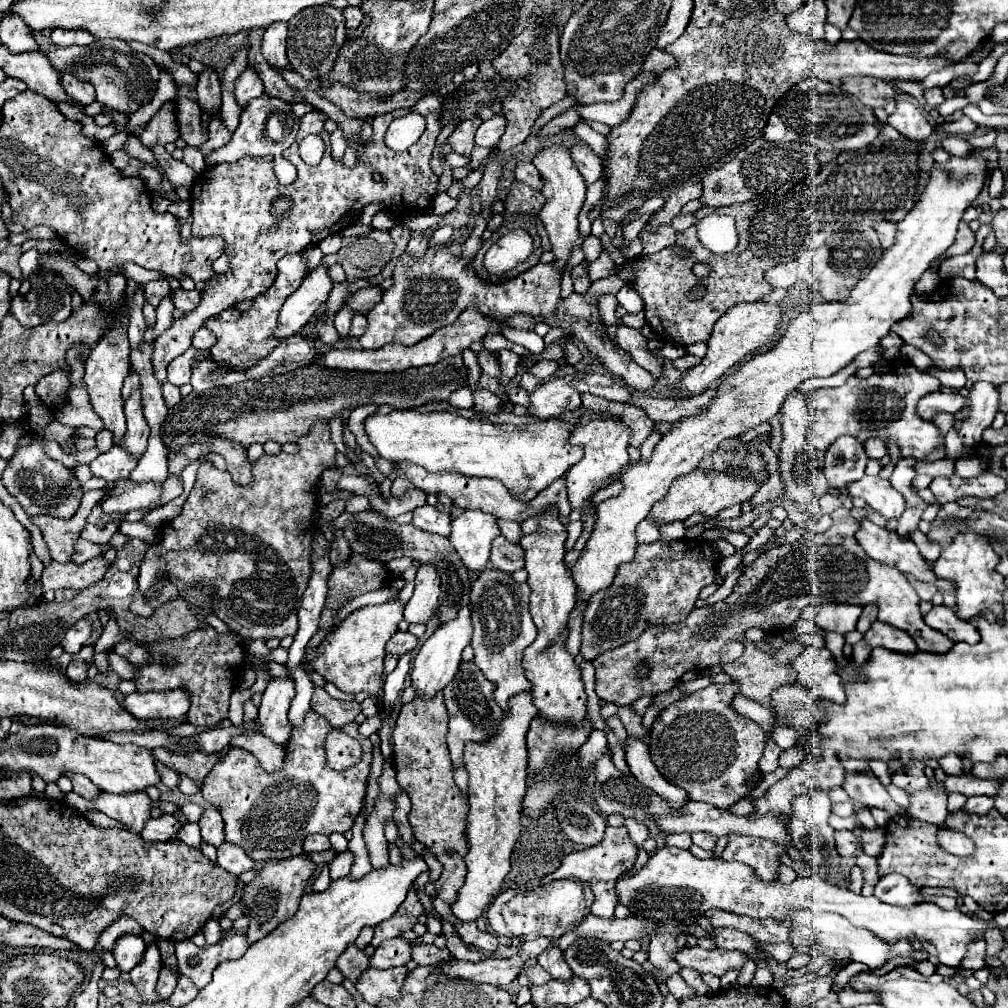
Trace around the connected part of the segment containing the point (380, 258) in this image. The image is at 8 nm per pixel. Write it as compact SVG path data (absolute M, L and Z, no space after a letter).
M373 229L369 231L367 235L361 235L361 237L355 237L355 239L343 239L343 247L339 249L339 263L343 265L345 269L345 275L347 275L347 281L357 281L359 277L375 277L381 273L381 269L389 263L391 259L391 251L393 251L393 241L391 241L391 235L389 231L379 231L379 229Z

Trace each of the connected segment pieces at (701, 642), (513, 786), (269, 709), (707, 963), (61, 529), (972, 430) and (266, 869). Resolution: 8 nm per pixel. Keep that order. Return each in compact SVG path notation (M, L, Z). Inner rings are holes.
M797 541L797 545L785 543L767 549L757 557L743 571L733 593L725 601L693 609L681 623L653 625L651 629L645 629L639 639L597 657L593 661L597 671L597 695L603 703L611 701L617 705L629 705L643 695L669 691L685 671L719 665L721 647L727 641L744 643L747 629L759 627L765 633L769 633L771 627L789 629L793 621L799 619L799 611L805 605L823 601L861 607L875 603L879 607L879 621L907 631L921 651L947 653L953 647L951 639L923 621L919 613L921 599L901 571L873 561L857 543L845 549L841 545L805 545L805 541ZM641 663L649 665L649 673L639 679L635 667Z
M521 693L509 699L509 709L499 721L497 735L483 743L465 743L465 767L469 771L469 817L467 817L467 839L469 853L465 855L467 877L453 903L453 913L459 921L475 921L483 909L501 891L501 883L509 873L509 859L513 845L517 843L521 829L521 801L527 789L527 745L525 735L531 719L537 717L537 707L531 701L531 693Z
M275 677L269 681L261 705L259 705L259 721L261 733L273 739L275 743L289 741L289 721L287 711L289 703L295 697L295 681L291 677Z
M683 947L681 951L673 953L673 959L677 959L677 963L681 967L691 967L695 971L703 973L713 973L717 977L721 977L723 973L727 973L733 967L743 967L747 957L745 953L737 953L737 951L727 951L727 949L703 949L703 947Z
M110 481L104 489L87 491L83 495L81 509L77 511L77 515L71 521L61 521L61 519L47 517L47 515L31 517L33 525L39 527L39 531L43 533L43 539L49 547L49 553L51 553L53 561L57 561L57 563L71 561L73 545L77 543L81 529L85 527L85 517L89 515L93 505L97 505L97 501L101 501L101 498L114 486L115 482Z
M985 381L975 383L969 391L969 415L961 419L959 437L965 447L975 447L981 443L981 433L993 423L999 407L999 393L995 385Z
M297 855L291 859L281 859L281 861L267 861L255 875L255 879L251 879L245 887L243 887L243 895L239 897L239 901L243 903L243 915L249 917L249 927L247 927L247 941L255 943L261 937L269 935L279 923L291 919L299 907L299 899L305 893L307 881L311 879L311 875L317 871L317 865L305 855Z

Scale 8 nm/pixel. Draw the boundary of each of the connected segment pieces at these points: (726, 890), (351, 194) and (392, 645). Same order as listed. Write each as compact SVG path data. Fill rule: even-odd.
M679 847L659 849L633 877L621 877L621 881L617 881L617 895L619 901L631 909L631 913L639 913L651 919L679 919L685 923L713 907L755 919L779 919L795 909L823 909L845 917L855 927L875 933L885 943L895 943L899 939L907 939L909 933L915 933L921 941L931 941L937 947L939 961L951 969L961 967L961 959L967 953L967 943L975 939L977 931L995 927L995 923L969 917L959 909L941 909L935 903L923 903L915 907L887 905L875 895L863 897L861 893L837 887L817 873L797 877L789 885L781 883L779 879L767 883L759 879L745 863L729 863L715 857L697 859Z
M431 93L421 97L413 111L419 111L427 119L427 129L421 135L419 143L409 147L403 153L389 149L383 143L385 131L395 117L409 113L411 109L399 109L385 115L377 115L373 119L373 141L359 151L355 167L347 167L341 161L331 157L329 147L329 133L325 131L325 113L307 113L301 117L301 129L297 133L297 141L315 133L321 135L325 141L325 157L319 165L311 167L301 161L299 157L299 143L295 141L283 157L289 159L299 175L297 181L291 185L281 185L273 173L273 157L243 157L237 163L221 163L207 167L203 173L197 175L191 187L191 215L193 215L193 229L197 237L211 237L219 235L225 241L225 255L229 259L229 269L225 273L215 275L213 279L205 281L201 291L201 301L193 313L185 313L181 319L173 323L161 337L155 341L153 349L153 369L159 383L167 381L167 365L181 353L191 347L193 333L203 327L203 323L211 317L217 317L221 311L231 309L233 305L255 299L257 295L265 293L269 285L273 285L277 277L277 261L289 253L301 253L309 245L321 243L325 237L341 233L349 225L355 225L363 207L371 203L381 203L387 211L397 219L405 219L411 215L423 215L431 209L433 197L437 195L439 177L431 169L431 157L437 145L437 135L441 133L441 109L445 103L441 95ZM373 173L381 173L387 183L375 183ZM279 197L289 197L293 207L287 211L285 217L277 217L273 211L273 203Z
M397 631L397 633L389 639L385 651L387 651L387 655L397 655L397 657L401 657L401 655L405 655L405 653L411 653L411 651L417 647L417 643L419 643L419 639L413 637L409 631Z

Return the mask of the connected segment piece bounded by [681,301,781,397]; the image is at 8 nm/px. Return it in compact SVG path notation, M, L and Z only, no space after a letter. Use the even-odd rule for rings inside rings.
M753 301L753 303L739 303L739 305L731 307L715 323L715 327L711 331L711 337L707 341L707 355L705 355L705 359L697 367L689 369L683 375L683 379L681 379L683 397L695 397L695 395L703 393L703 389L711 387L723 373L727 373L741 359L745 359L745 355L749 355L755 349L759 349L765 343L769 343L771 337L779 329L779 321L781 321L781 309L779 309L779 305L769 305L769 303Z

